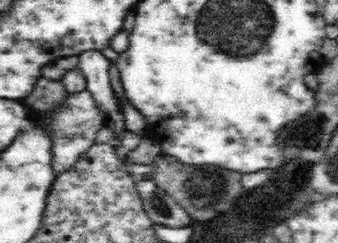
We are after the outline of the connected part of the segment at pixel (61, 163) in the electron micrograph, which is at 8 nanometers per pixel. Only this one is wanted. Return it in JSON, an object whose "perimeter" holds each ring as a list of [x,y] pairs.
{"perimeter":[[[84,87],[83,91],[67,93],[67,95],[54,106],[40,109],[40,115],[36,119],[36,127],[48,133],[50,139],[50,160],[53,176],[72,171],[78,161],[96,143],[97,131],[108,125],[108,117],[100,104],[94,99],[94,94]]]}

